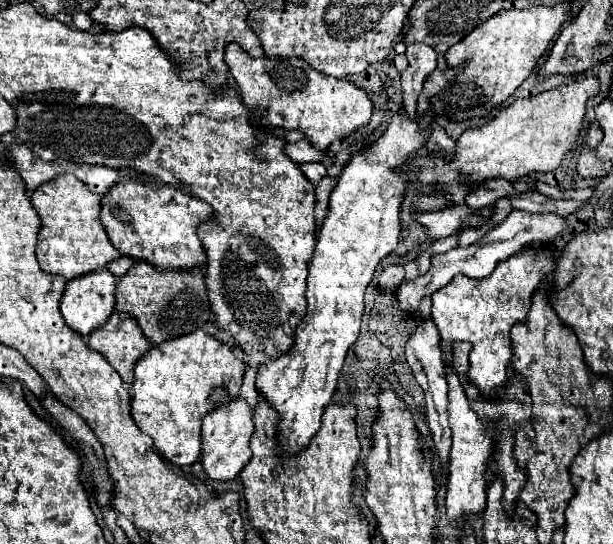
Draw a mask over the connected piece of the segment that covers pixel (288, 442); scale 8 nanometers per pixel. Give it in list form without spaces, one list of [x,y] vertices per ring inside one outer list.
[[[402,108],[392,116],[378,140],[352,152],[348,166],[330,192],[328,214],[320,226],[314,256],[308,262],[306,318],[298,324],[296,342],[290,352],[262,366],[256,376],[258,392],[262,392],[282,418],[278,440],[282,442],[282,450],[290,454],[308,446],[310,438],[320,430],[322,410],[336,392],[344,356],[358,340],[364,290],[378,262],[398,244],[402,230],[400,212],[406,192],[406,178],[402,178],[398,170],[412,160],[412,154],[416,154],[428,138],[430,134]]]

